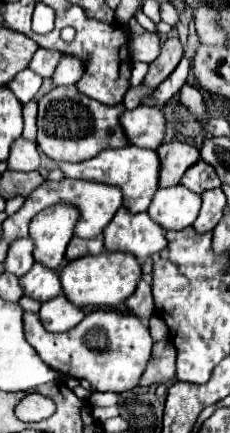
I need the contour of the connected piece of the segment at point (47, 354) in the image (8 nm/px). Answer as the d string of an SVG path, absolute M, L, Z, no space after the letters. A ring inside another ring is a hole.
M92 310L84 320L68 332L54 334L48 332L40 316L34 312L24 314L24 330L28 342L36 348L42 362L62 376L74 376L78 380L88 380L98 392L126 392L138 386L140 374L152 352L152 338L146 324L134 314L122 314L116 310Z

